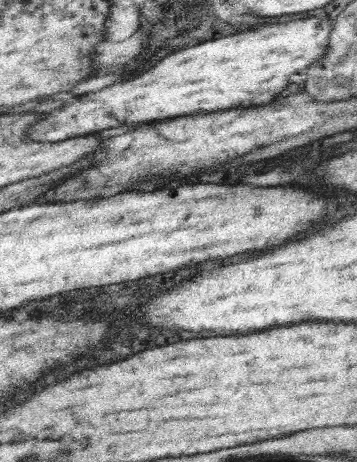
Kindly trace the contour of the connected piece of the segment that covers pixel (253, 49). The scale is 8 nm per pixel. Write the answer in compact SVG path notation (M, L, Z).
M314 16L290 23L276 23L272 27L266 25L254 31L180 49L130 81L86 93L60 111L48 113L48 117L28 129L28 137L32 141L66 141L68 137L84 136L122 123L168 119L196 111L230 109L236 105L250 107L264 101L268 103L288 87L290 75L305 73L313 63L322 59L329 46L332 28L333 23L328 18Z

